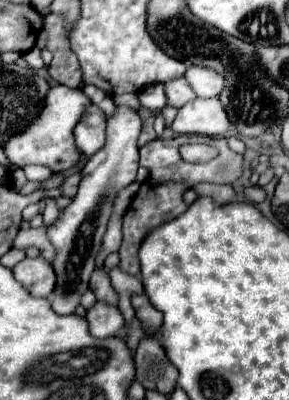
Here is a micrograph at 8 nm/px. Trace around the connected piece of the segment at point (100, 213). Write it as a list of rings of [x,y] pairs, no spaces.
[[[118,105],[112,117],[108,117],[106,145],[86,161],[82,169],[82,181],[72,203],[60,211],[58,221],[54,221],[46,235],[56,249],[52,269],[56,273],[56,287],[50,295],[50,305],[58,315],[76,313],[82,295],[90,289],[88,281],[96,267],[96,257],[102,247],[102,237],[106,233],[108,219],[112,215],[114,197],[118,191],[128,187],[136,179],[138,171],[138,137],[142,121],[132,107]]]

